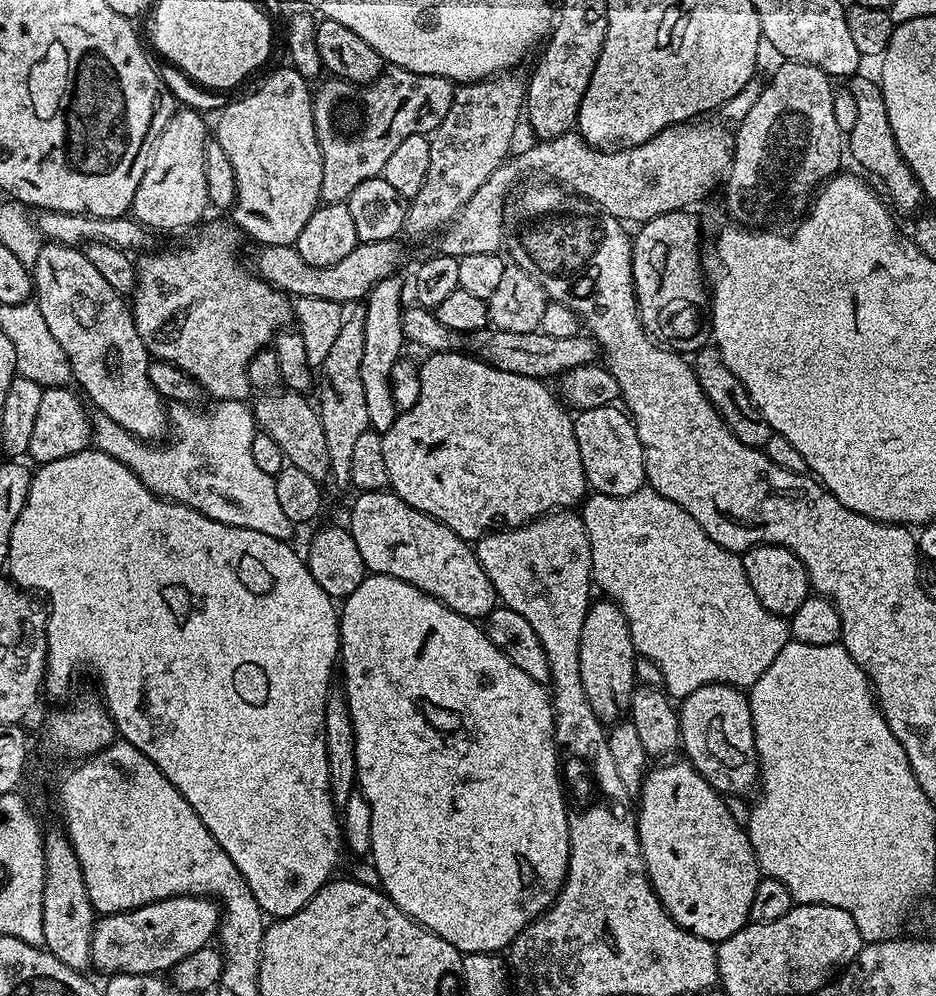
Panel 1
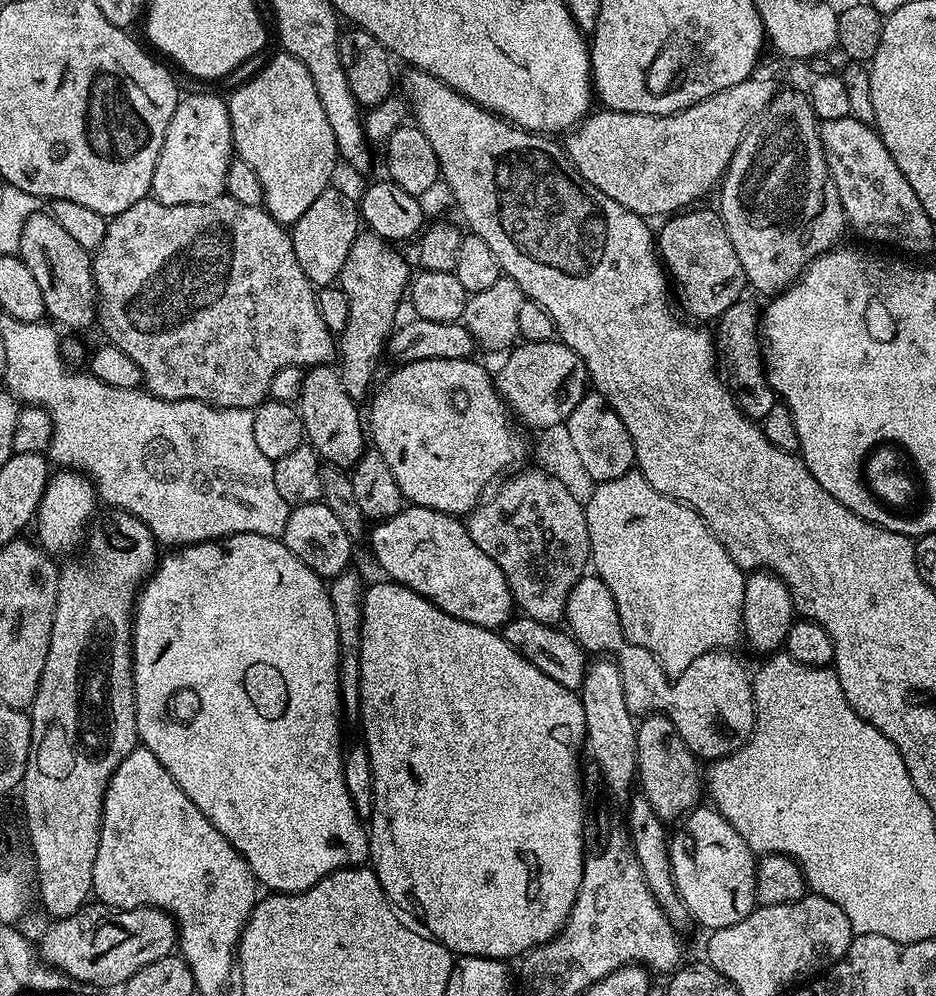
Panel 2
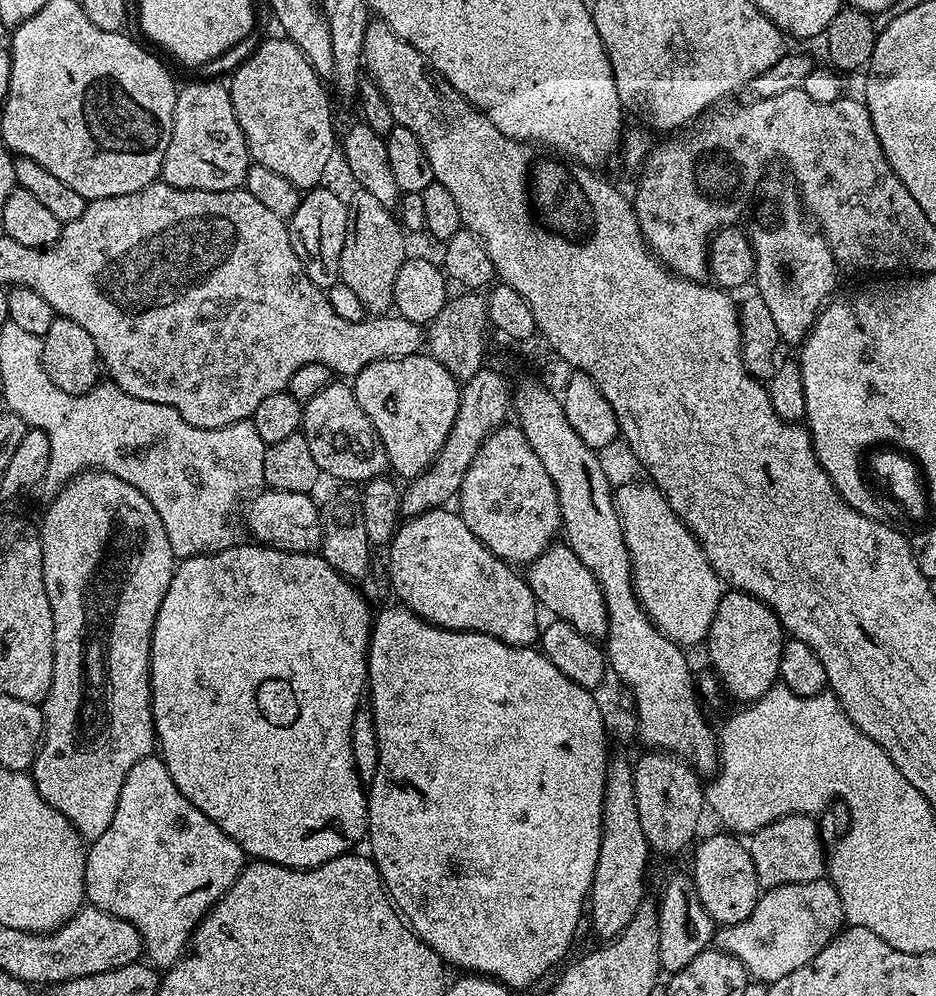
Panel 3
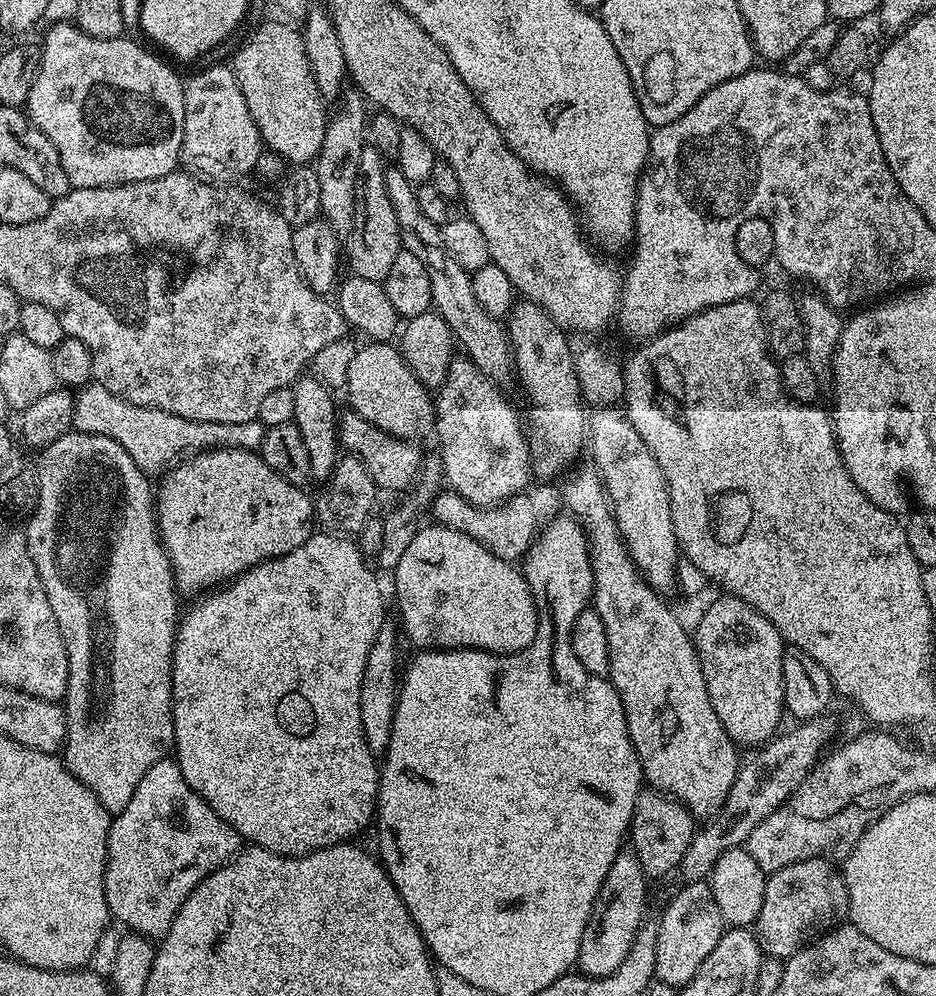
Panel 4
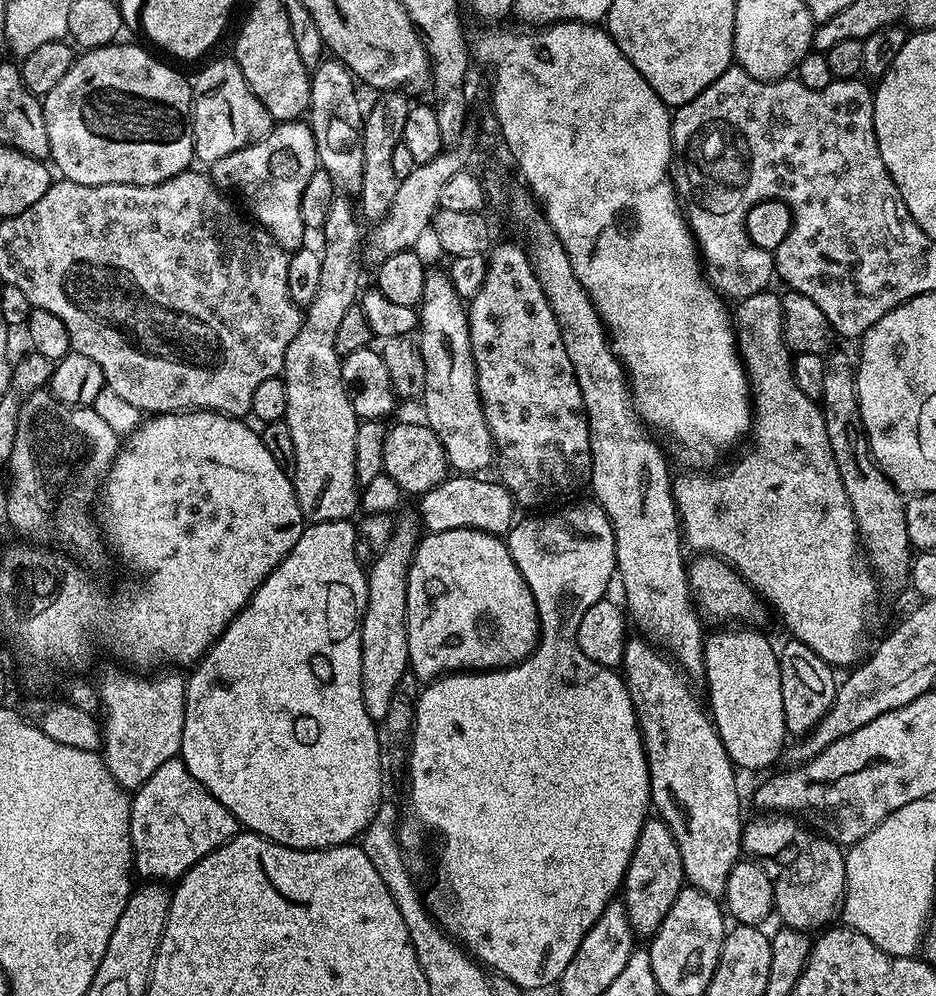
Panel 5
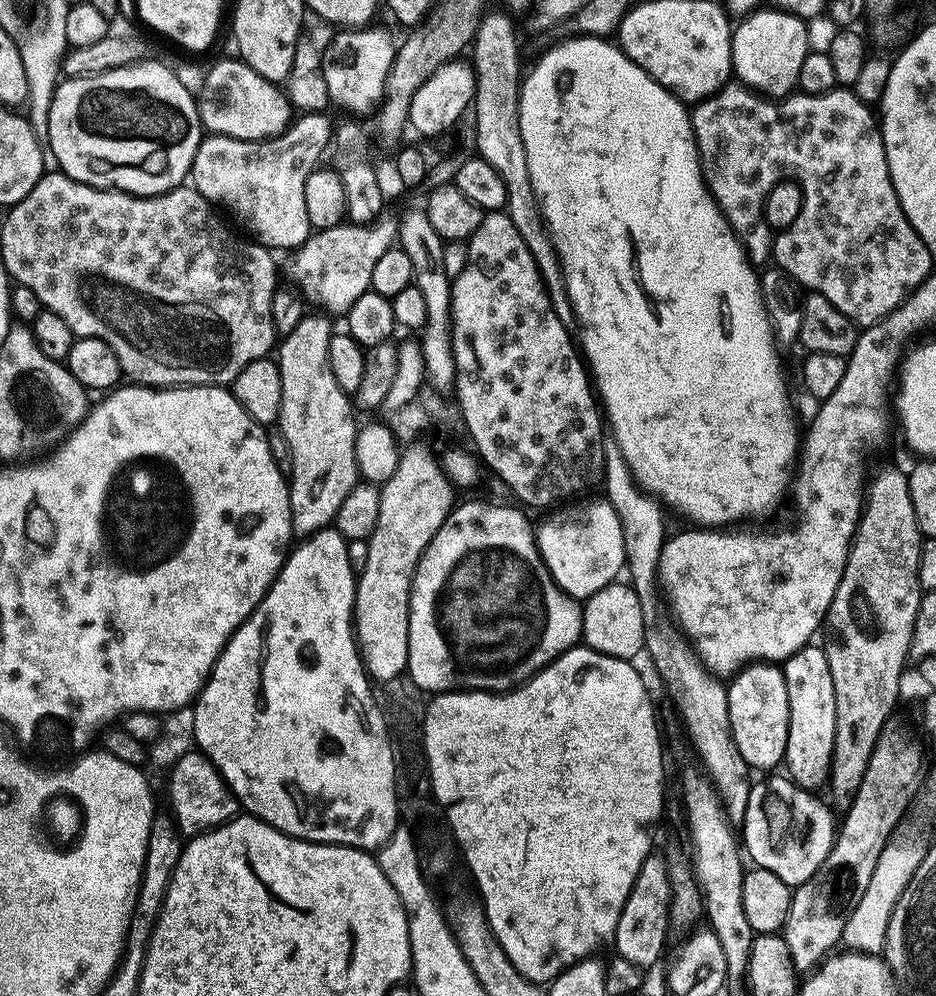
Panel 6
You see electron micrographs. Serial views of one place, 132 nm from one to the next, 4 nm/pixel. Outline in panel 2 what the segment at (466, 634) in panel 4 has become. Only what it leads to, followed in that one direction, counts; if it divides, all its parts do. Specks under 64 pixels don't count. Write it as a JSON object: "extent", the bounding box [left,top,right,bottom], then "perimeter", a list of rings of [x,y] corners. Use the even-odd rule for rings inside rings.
{"extent":[371,506,514,630],"perimeter":[[[405,506],[398,514],[389,520],[379,521],[371,529],[372,556],[376,564],[385,572],[389,581],[404,584],[418,595],[425,596],[434,606],[438,606],[446,614],[458,618],[462,622],[470,622],[474,626],[482,626],[493,630],[503,629],[504,625],[514,616],[514,605],[510,586],[498,570],[498,562],[478,550],[474,546],[474,538],[470,538],[467,523],[455,516],[447,516],[445,512],[435,512],[429,508]]]}

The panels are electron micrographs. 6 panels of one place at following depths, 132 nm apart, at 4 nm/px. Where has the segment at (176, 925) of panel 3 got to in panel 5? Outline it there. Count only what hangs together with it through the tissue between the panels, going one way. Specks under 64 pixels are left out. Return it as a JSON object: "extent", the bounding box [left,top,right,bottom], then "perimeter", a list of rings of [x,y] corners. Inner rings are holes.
{"extent":[131,758,238,882],"perimeter":[[[179,758],[162,762],[141,788],[135,789],[131,801],[132,867],[137,877],[144,876],[140,878],[148,882],[179,880],[206,854],[218,850],[238,834],[234,814],[186,770]]]}

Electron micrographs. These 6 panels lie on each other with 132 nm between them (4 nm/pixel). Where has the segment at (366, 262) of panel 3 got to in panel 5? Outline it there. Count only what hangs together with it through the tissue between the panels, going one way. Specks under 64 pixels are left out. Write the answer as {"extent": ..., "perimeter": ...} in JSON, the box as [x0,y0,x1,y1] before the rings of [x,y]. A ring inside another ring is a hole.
{"extent":[358,90,410,222],"perimeter":[[[388,90],[367,109],[364,117],[364,133],[362,134],[362,190],[358,197],[358,212],[365,221],[379,222],[387,214],[394,202],[394,194],[398,194],[400,180],[394,174],[394,165],[390,163],[394,155],[394,146],[404,139],[404,127],[408,121],[410,101],[400,90]]]}

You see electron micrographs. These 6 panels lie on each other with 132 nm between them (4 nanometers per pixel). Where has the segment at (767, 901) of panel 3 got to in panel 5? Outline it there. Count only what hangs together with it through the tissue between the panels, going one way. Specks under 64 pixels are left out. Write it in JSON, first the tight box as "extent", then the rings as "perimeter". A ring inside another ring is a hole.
{"extent":[742,815,845,933],"perimeter":[[[791,815],[761,816],[764,816],[761,820],[752,820],[749,824],[747,821],[743,825],[742,848],[749,857],[763,864],[772,879],[774,912],[777,917],[780,915],[779,923],[802,933],[807,933],[808,928],[820,930],[831,925],[844,899],[845,849]]]}

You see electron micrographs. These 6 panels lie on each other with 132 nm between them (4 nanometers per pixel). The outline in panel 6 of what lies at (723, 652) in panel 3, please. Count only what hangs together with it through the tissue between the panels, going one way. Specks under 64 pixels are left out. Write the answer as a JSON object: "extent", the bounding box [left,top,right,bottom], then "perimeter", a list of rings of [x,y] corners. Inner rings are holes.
{"extent":[727,662,790,770],"perimeter":[[[753,662],[740,669],[727,681],[728,689],[728,709],[730,710],[730,730],[734,734],[734,746],[738,746],[738,751],[742,753],[742,758],[746,758],[749,769],[756,768],[772,768],[768,770],[776,770],[784,764],[784,751],[786,750],[786,738],[788,737],[788,723],[790,722],[790,702],[786,694],[786,678],[783,671],[775,663],[772,662]]]}

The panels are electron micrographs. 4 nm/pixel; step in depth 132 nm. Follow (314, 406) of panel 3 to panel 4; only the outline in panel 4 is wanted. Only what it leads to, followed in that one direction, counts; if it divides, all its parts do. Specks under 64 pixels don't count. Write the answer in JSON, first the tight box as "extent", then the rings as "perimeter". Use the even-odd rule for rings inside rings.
{"extent":[338,410,422,492],"perimeter":[[[351,410],[341,411],[338,416],[338,444],[345,453],[358,457],[370,470],[370,478],[374,478],[377,489],[388,492],[400,492],[403,488],[411,489],[415,485],[422,471],[422,452],[416,449],[417,445],[411,440],[399,440],[397,436],[391,436],[382,431],[378,426],[366,422],[358,413]]]}

